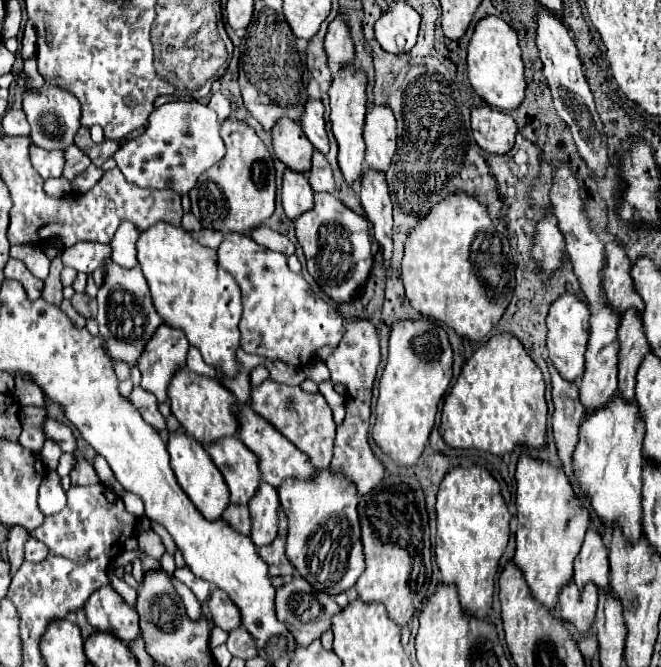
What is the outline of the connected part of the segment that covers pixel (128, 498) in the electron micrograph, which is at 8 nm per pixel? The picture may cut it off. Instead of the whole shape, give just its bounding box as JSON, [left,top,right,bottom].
[122,491,144,517]

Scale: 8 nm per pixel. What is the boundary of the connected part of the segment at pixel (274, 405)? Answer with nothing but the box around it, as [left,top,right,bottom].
[250,379,336,469]

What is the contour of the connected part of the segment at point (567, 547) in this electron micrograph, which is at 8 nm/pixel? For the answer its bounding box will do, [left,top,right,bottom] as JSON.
[514,455,590,609]

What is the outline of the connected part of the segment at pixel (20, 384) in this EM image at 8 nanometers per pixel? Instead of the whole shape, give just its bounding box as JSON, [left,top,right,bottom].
[14,379,46,407]

